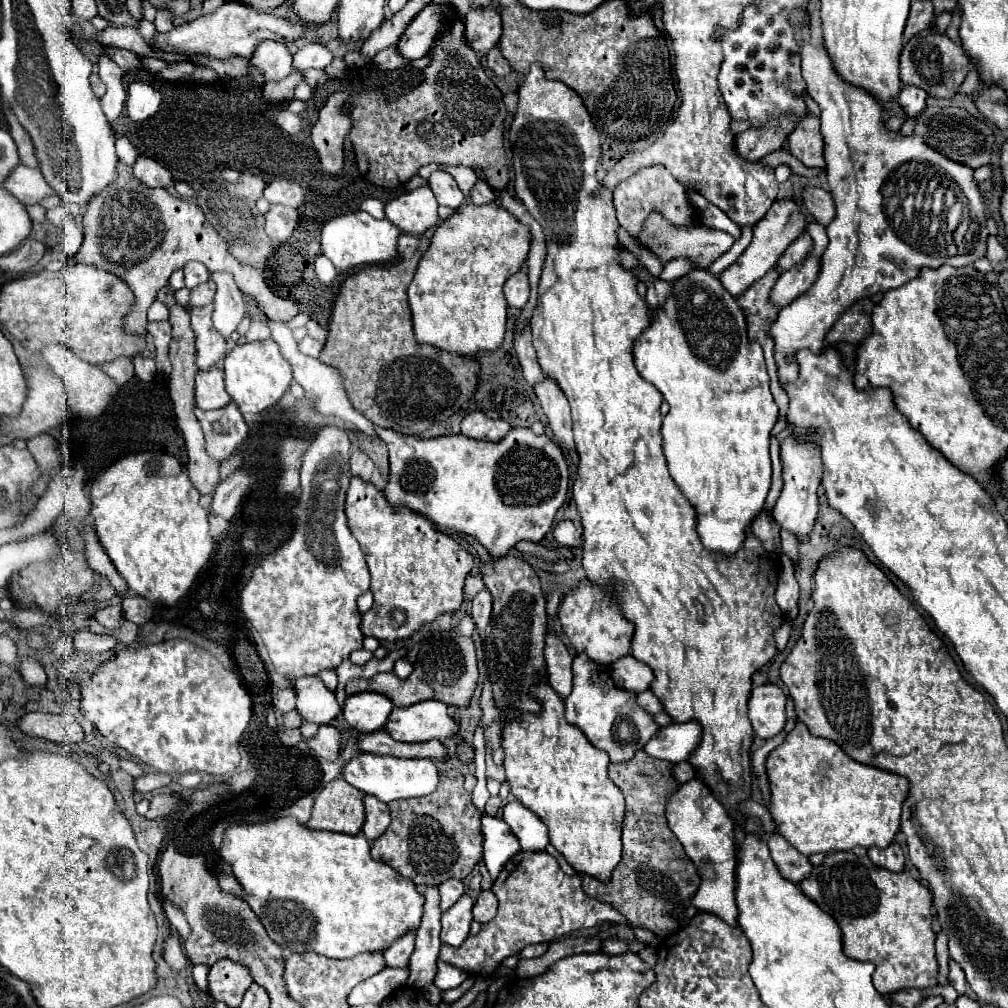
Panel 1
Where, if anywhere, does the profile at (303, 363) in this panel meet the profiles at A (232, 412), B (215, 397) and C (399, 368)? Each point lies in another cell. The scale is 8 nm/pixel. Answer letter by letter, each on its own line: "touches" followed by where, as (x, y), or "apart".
A: apart
B: apart
C: touches (346, 393)

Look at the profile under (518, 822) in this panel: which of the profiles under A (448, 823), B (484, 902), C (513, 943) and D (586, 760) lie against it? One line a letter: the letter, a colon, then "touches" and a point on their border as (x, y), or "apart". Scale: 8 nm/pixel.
A: apart
B: apart
C: touches (532, 851)
D: touches (535, 815)

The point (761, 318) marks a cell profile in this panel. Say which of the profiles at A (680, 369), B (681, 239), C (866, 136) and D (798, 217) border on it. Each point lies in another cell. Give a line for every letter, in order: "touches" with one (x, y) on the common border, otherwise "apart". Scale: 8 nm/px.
A: touches (745, 316)
B: apart
C: touches (774, 321)
D: touches (755, 280)

